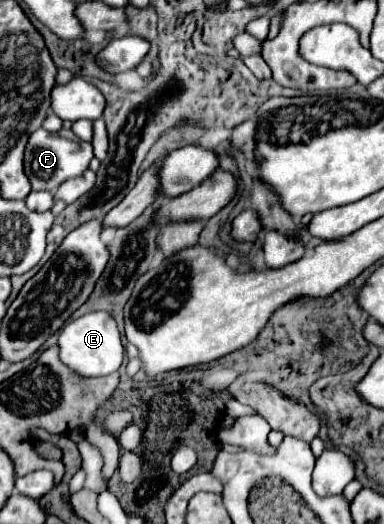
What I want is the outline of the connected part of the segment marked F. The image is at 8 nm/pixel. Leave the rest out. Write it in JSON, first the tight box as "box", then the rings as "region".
{"box":[25,129,93,191],"region":[[[39,129],[31,133],[27,149],[25,149],[25,175],[31,181],[31,187],[35,191],[47,189],[47,191],[57,191],[57,187],[73,177],[79,177],[87,171],[89,161],[93,159],[93,147],[87,141],[81,139],[69,139],[59,133],[47,133],[45,129]]]}

